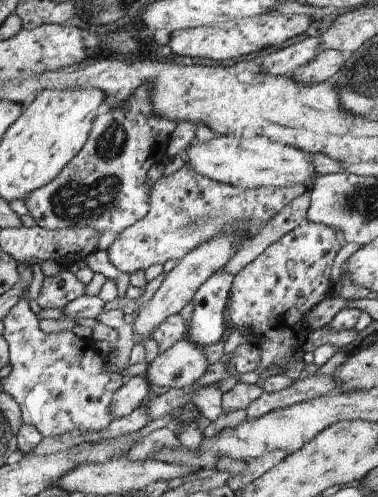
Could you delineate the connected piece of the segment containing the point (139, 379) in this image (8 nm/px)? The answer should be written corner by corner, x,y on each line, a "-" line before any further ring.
145,374
129,379
120,389
115,391
111,397
111,415
116,418
129,416
148,397
152,387
147,381

